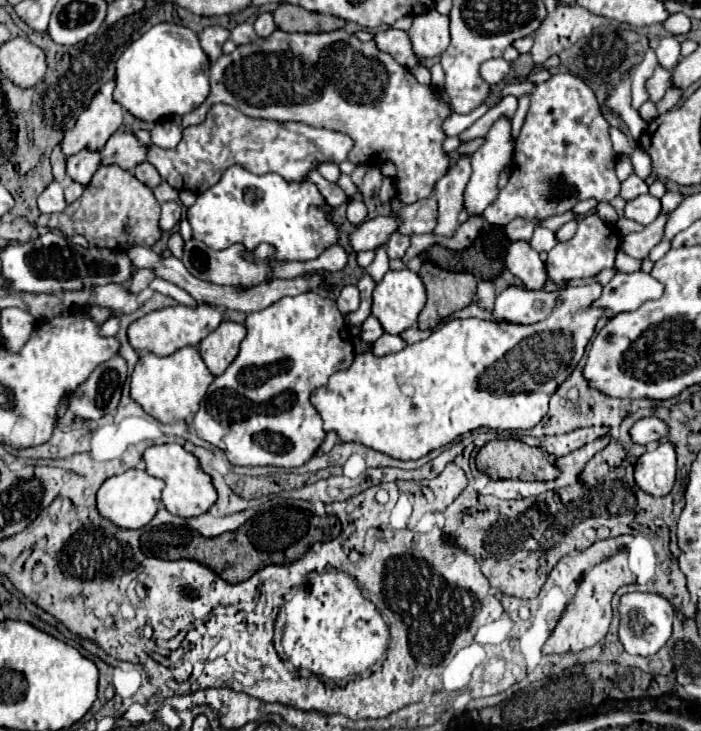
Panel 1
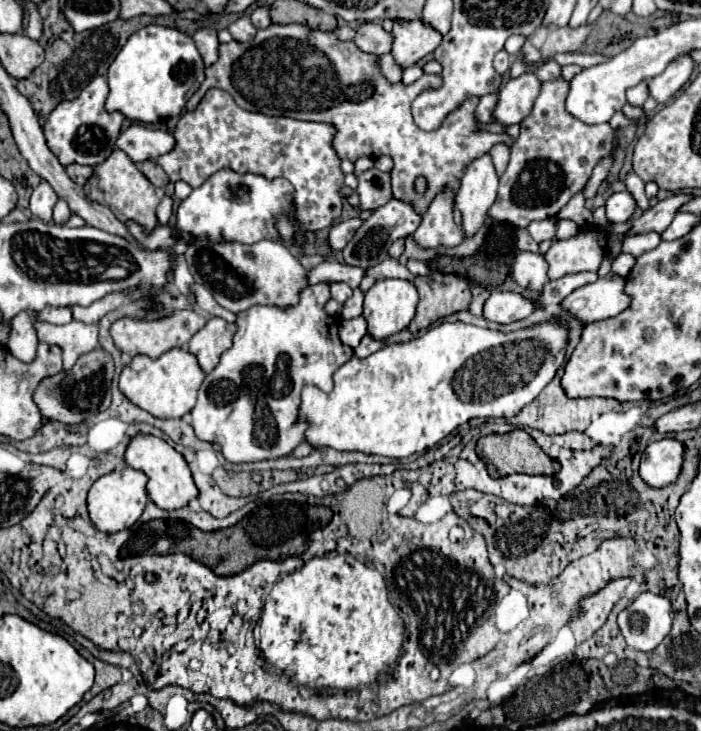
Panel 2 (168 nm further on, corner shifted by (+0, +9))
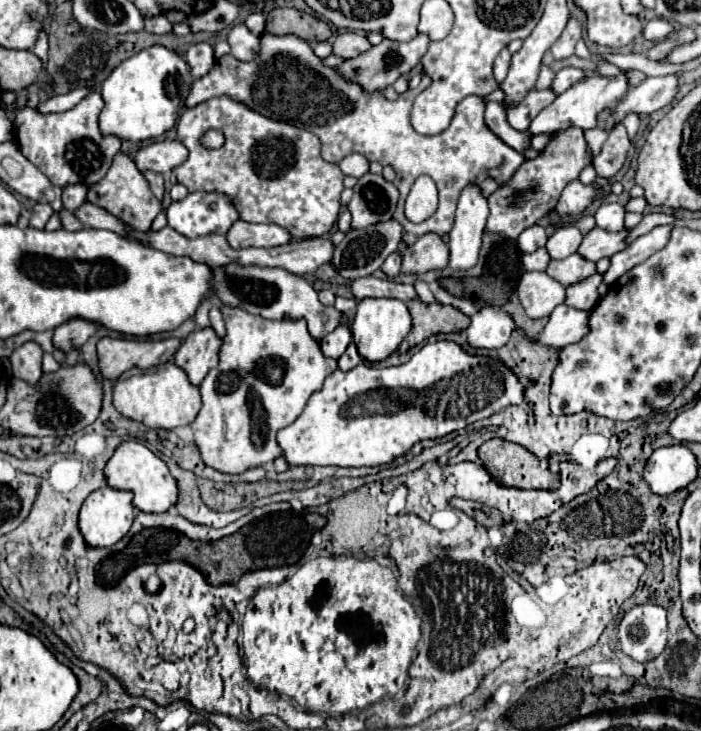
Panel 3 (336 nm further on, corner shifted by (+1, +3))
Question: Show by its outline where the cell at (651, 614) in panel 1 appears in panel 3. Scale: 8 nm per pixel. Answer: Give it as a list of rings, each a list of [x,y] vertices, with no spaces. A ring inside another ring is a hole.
[[[651,604],[635,606],[619,624],[619,640],[621,650],[637,662],[657,658],[667,646],[667,612]]]

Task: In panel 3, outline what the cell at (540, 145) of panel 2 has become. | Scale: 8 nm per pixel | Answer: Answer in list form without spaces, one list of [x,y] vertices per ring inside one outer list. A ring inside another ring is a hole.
[[[569,128],[565,132],[555,134],[555,138],[545,146],[545,150],[535,160],[527,160],[525,164],[521,164],[511,182],[501,186],[487,198],[489,218],[485,230],[515,240],[525,228],[533,226],[539,218],[543,218],[555,208],[563,188],[571,180],[575,180],[581,174],[581,170],[589,164],[591,156],[587,152],[581,128]]]

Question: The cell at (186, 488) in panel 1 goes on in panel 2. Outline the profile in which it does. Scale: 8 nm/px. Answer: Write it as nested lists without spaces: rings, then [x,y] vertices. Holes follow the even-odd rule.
[[[158,436],[132,438],[132,442],[128,444],[128,450],[126,450],[126,464],[136,470],[146,472],[148,496],[152,498],[154,504],[158,504],[164,510],[184,508],[184,506],[188,506],[190,500],[198,498],[198,494],[200,494],[194,484],[194,478],[192,478],[192,472],[188,468],[186,458],[174,446],[170,446],[166,440],[162,440]]]

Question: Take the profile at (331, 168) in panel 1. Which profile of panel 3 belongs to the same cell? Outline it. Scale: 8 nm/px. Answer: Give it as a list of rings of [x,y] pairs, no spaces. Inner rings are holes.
[[[351,154],[351,156],[347,156],[347,158],[341,160],[339,168],[341,168],[341,172],[343,172],[345,176],[361,178],[363,174],[369,172],[369,162],[367,162],[367,158],[361,156],[361,154]]]

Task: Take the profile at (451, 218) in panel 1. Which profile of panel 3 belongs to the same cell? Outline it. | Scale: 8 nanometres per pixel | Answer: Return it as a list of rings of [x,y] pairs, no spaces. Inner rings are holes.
[[[437,234],[421,236],[403,252],[401,274],[425,274],[429,270],[443,270],[449,262],[449,248]]]

